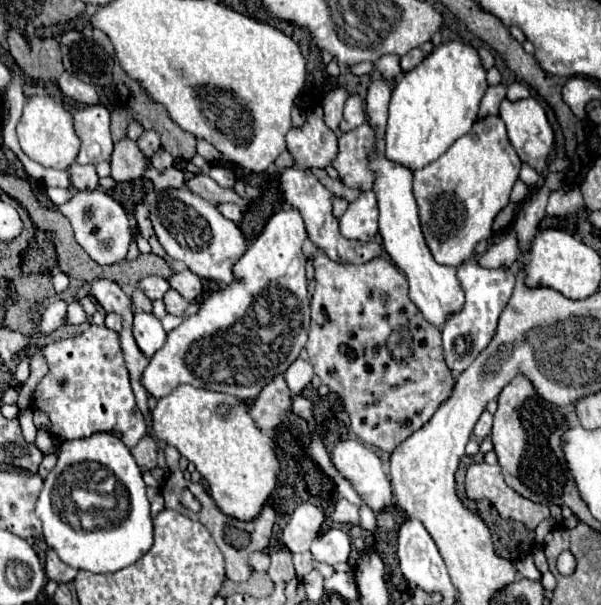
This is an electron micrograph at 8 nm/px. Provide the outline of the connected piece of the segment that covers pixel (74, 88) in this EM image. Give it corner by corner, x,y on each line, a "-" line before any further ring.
67,71
61,73
61,77
57,79
57,85
59,85
59,89
63,91
63,95
69,97
69,99
75,99
75,101
87,103
87,105
99,103
99,97
97,97
93,85
89,85
89,83
77,79
77,77
73,77
73,75
67,73

